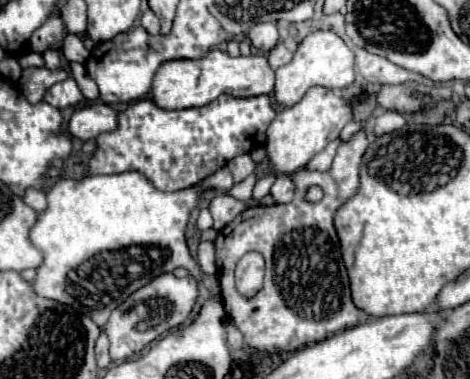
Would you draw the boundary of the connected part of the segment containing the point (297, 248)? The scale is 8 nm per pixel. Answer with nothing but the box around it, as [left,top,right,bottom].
[214,131,368,355]

